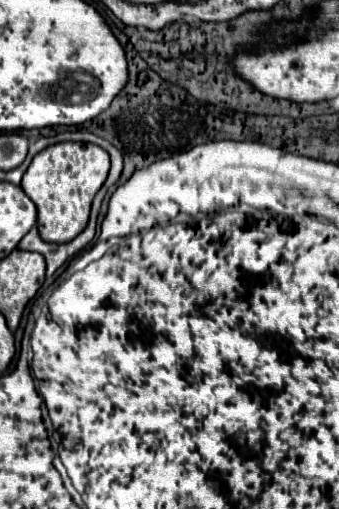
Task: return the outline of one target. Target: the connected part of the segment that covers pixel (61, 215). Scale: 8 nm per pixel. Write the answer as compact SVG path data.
M64 141L42 149L22 177L24 193L36 203L40 237L48 243L66 243L74 239L88 223L90 205L98 189L104 185L110 169L110 157L98 145Z

